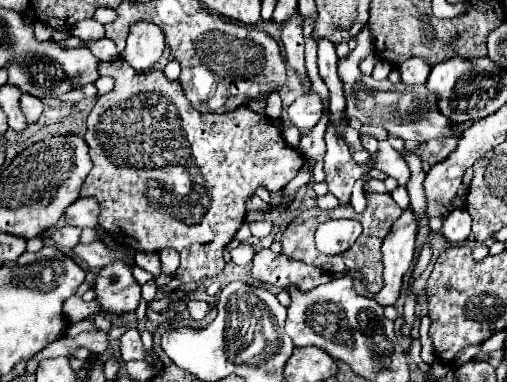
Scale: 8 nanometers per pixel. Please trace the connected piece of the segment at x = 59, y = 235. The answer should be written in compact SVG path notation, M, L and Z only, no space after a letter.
M64 225L62 229L54 229L54 233L48 231L48 233L44 233L42 237L46 237L46 235L50 235L50 239L54 241L54 245L56 245L60 251L64 251L66 255L72 255L72 249L78 245L82 231L76 229L76 227Z

